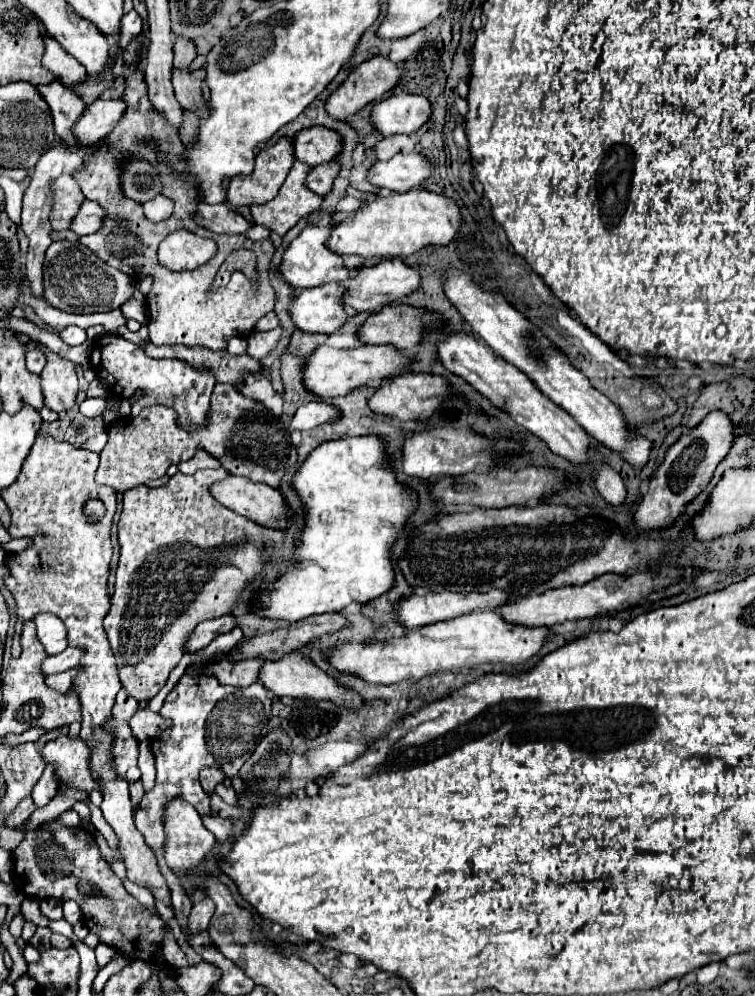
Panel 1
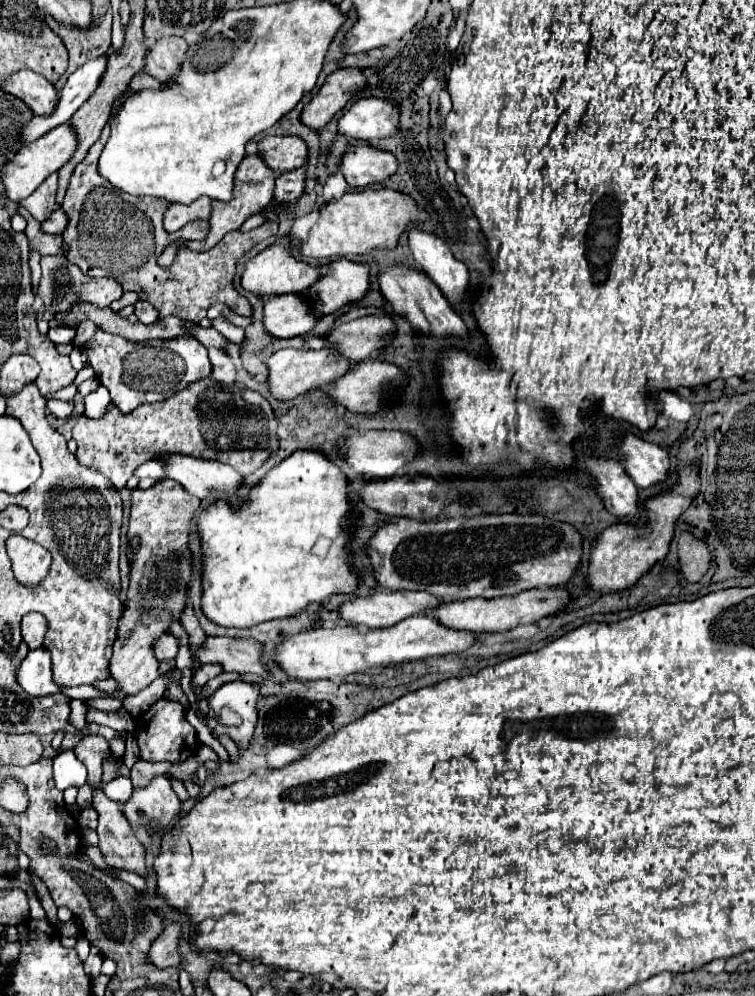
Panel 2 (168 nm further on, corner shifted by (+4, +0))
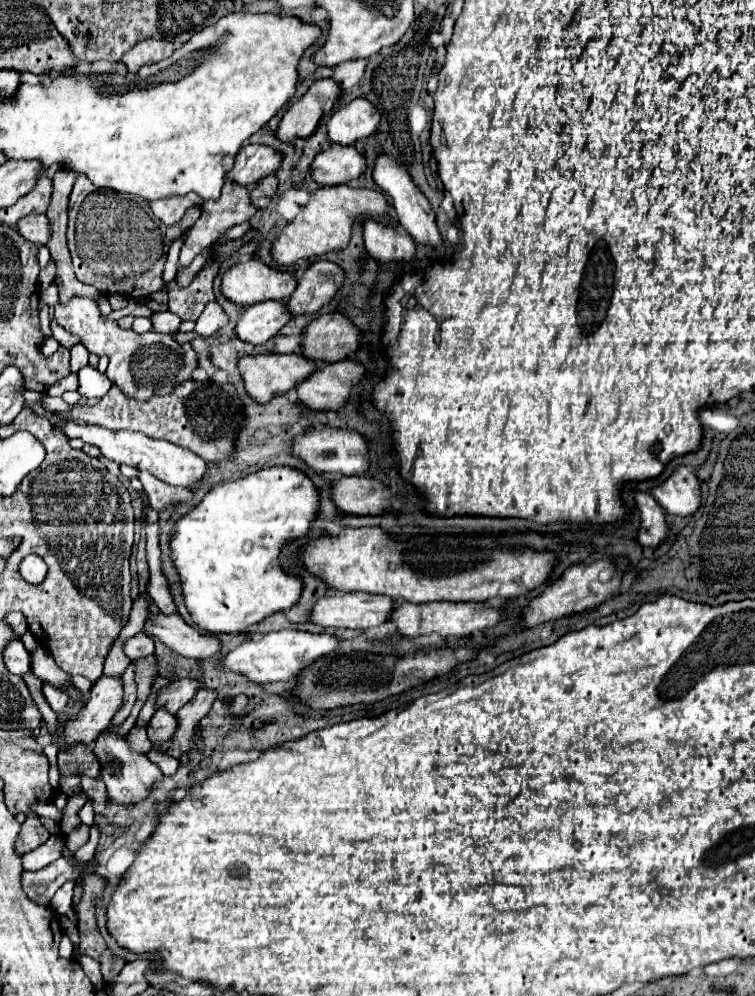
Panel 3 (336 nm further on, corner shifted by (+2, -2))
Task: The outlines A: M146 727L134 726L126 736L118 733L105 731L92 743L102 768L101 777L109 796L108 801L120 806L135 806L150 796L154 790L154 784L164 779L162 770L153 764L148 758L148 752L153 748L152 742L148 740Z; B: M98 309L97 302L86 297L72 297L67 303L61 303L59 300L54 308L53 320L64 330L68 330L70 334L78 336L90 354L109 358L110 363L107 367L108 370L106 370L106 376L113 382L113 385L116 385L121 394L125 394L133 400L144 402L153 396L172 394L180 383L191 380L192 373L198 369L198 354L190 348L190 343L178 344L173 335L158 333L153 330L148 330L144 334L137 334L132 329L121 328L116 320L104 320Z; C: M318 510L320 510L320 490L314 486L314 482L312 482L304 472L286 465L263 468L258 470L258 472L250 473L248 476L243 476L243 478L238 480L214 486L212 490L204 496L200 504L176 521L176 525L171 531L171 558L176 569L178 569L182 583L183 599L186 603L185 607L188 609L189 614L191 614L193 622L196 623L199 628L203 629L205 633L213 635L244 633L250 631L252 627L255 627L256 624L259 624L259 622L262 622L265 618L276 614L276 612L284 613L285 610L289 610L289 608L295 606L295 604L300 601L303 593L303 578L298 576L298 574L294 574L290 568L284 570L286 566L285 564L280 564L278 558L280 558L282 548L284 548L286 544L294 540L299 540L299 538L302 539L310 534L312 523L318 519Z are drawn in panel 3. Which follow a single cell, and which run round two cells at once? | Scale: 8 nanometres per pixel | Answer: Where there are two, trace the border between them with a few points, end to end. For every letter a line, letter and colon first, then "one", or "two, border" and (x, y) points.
A: two, border (125, 736), (126, 742), (133, 750), (146, 755)
B: one
C: one

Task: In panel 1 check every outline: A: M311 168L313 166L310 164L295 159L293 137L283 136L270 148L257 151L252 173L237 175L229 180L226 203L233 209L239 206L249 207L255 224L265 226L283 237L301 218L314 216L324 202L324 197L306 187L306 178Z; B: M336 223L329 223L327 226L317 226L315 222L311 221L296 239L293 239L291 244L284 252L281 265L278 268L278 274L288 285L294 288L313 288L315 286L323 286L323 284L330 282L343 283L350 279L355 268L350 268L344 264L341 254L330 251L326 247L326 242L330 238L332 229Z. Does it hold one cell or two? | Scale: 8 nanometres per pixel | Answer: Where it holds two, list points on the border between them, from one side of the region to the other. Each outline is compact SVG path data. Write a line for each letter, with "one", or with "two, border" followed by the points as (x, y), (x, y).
A: two, border (297, 160), (291, 166), (278, 193), (272, 199), (264, 203), (254, 203), (249, 207)
B: one

